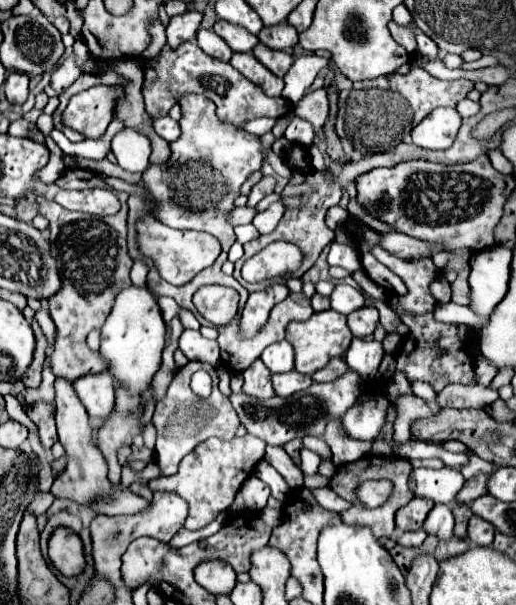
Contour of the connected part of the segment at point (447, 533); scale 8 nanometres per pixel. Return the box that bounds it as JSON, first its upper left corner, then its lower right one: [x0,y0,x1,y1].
[425,504,453,540]

